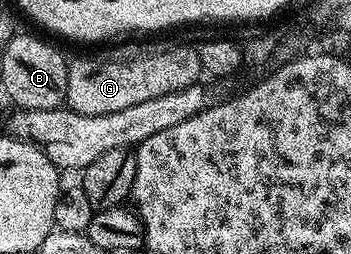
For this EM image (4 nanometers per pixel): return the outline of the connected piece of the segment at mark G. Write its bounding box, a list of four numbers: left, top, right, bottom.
[65,47,202,117]

